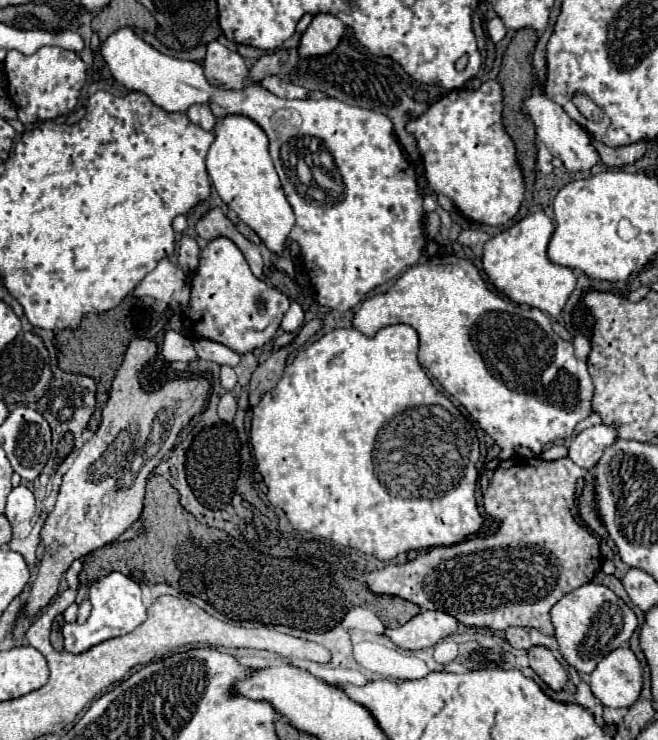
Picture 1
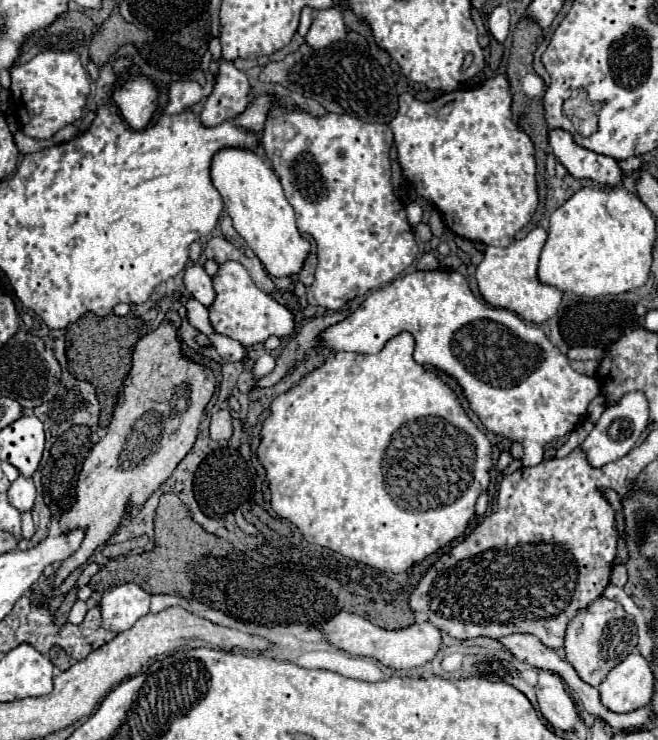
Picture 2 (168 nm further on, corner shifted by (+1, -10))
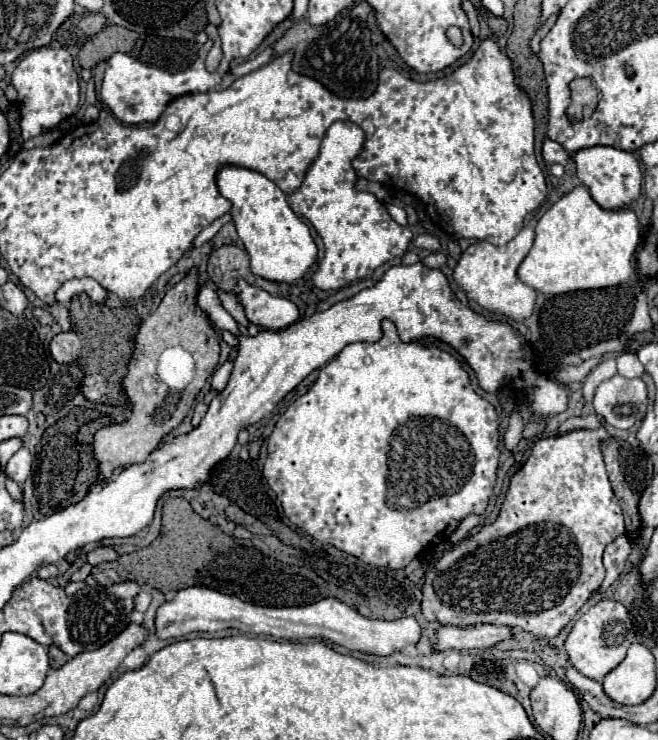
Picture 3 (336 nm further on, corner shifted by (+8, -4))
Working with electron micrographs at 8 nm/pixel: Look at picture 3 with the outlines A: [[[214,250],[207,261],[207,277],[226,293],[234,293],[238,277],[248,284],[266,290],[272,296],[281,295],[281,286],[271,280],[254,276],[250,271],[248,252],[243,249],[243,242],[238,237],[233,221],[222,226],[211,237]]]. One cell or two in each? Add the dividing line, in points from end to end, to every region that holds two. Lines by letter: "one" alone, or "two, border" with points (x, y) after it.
A: two, border (242, 247), (235, 244), (224, 244), (214, 249)

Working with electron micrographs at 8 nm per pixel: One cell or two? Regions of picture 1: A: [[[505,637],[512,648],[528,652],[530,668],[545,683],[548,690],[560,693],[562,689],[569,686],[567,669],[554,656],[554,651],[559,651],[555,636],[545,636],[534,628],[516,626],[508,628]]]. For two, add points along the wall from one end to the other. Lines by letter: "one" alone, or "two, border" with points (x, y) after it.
A: two, border (526, 650), (534, 645), (543, 645), (553, 651)

